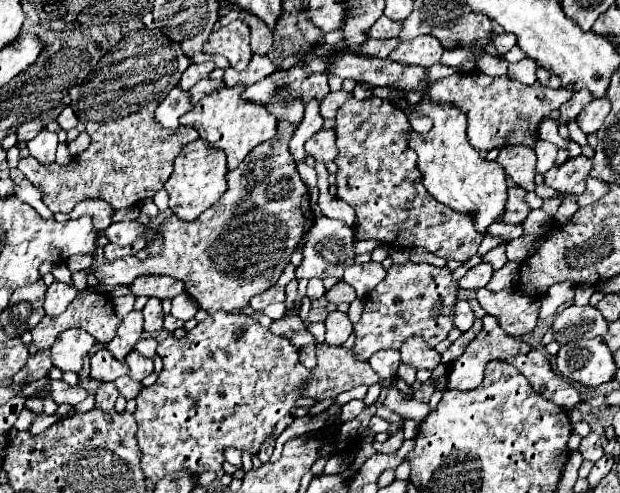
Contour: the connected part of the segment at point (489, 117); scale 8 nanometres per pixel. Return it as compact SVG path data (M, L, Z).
M481 71L473 73L459 73L451 75L443 81L433 83L427 93L437 103L453 103L463 113L467 113L467 137L469 143L481 151L481 149L493 149L493 147L505 147L505 145L527 145L533 147L537 141L537 127L539 123L549 117L551 109L559 109L565 101L571 99L573 91L567 89L549 89L545 85L533 83L523 85L515 79L509 79L507 75L501 77L489 77Z

